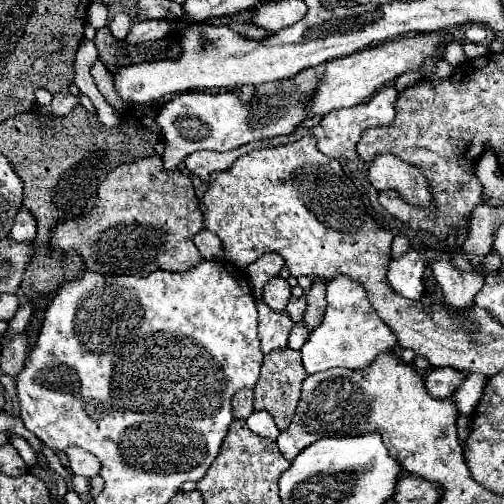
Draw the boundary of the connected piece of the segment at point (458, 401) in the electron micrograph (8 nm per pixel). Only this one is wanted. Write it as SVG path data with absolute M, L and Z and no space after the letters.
M470 374L462 380L458 390L454 390L454 394L450 396L450 400L458 410L458 416L470 416L474 412L482 396L484 384L486 384L486 376L480 376L480 374Z

